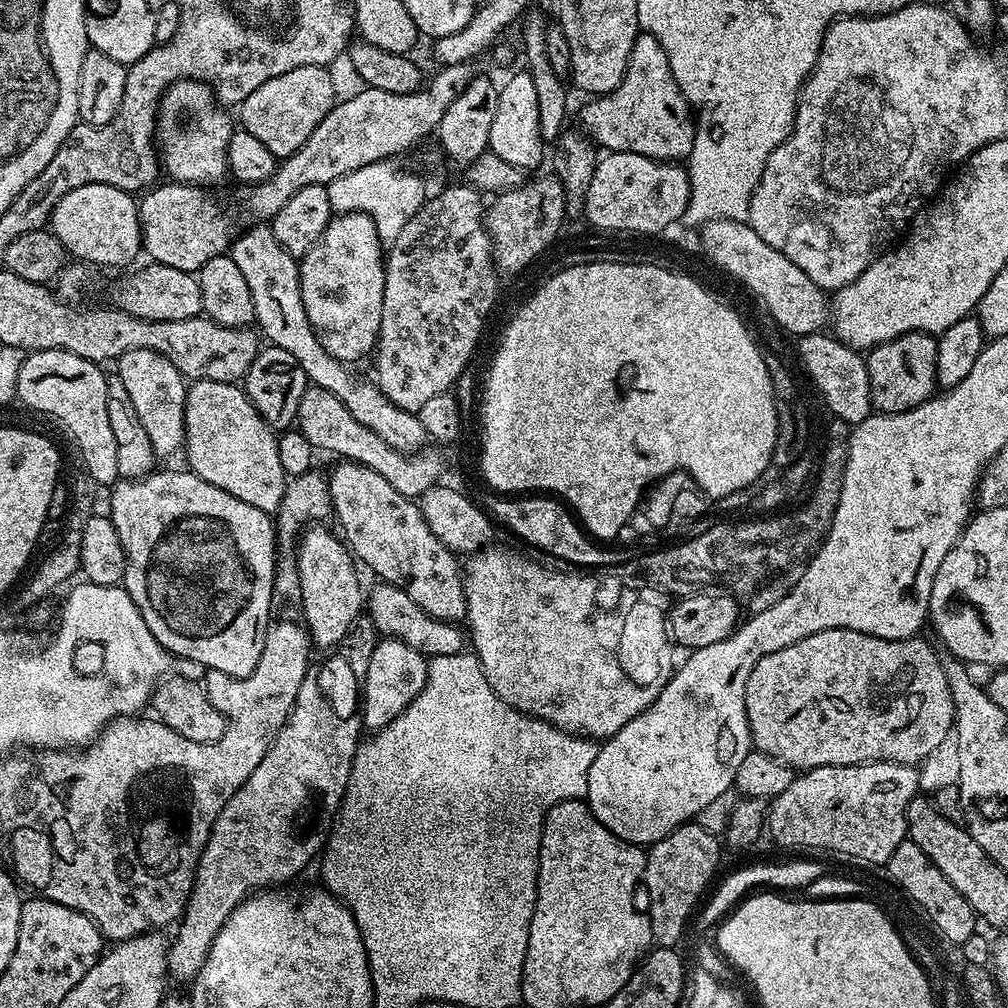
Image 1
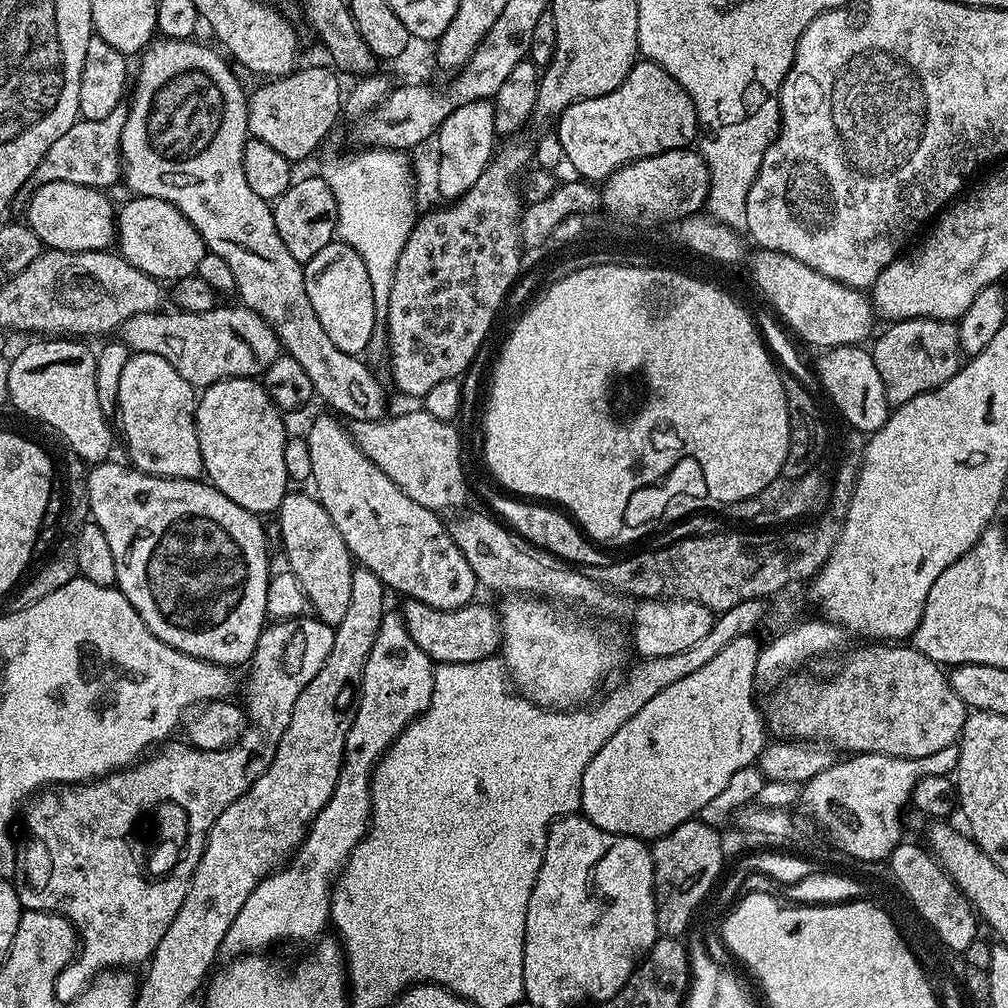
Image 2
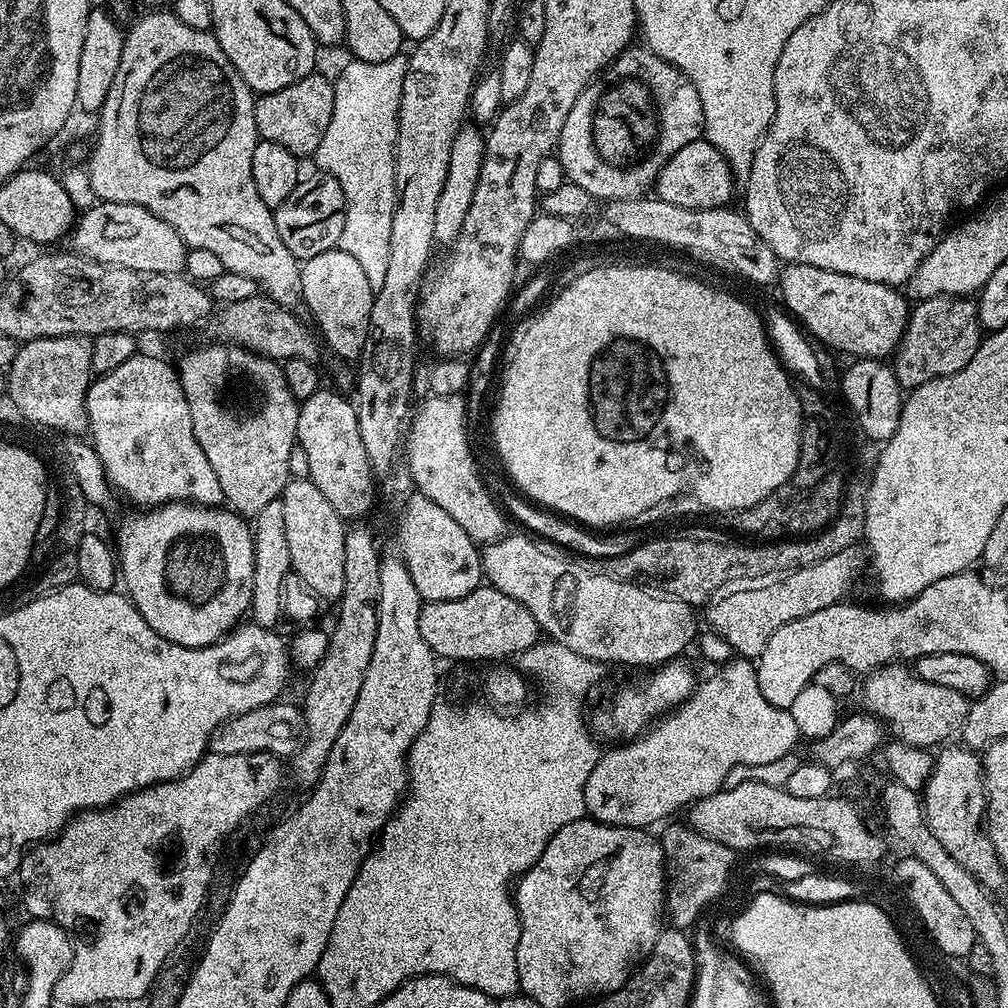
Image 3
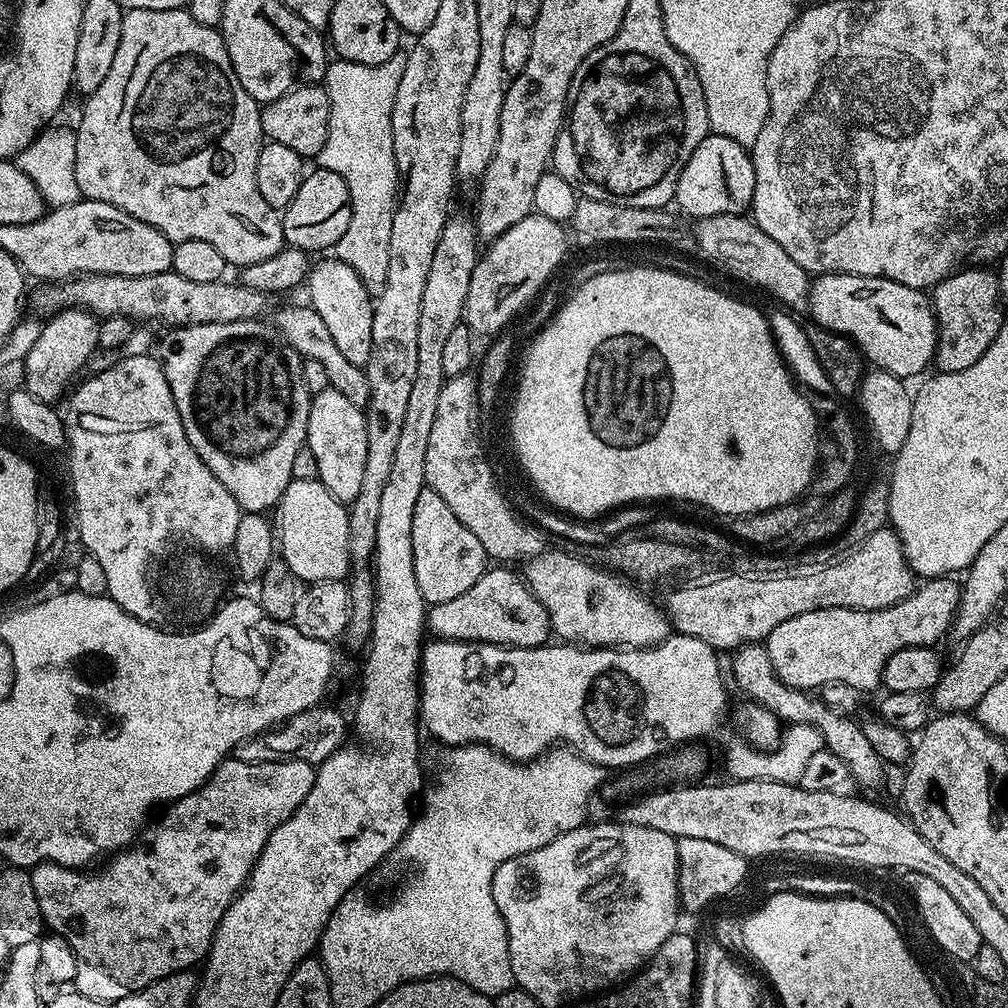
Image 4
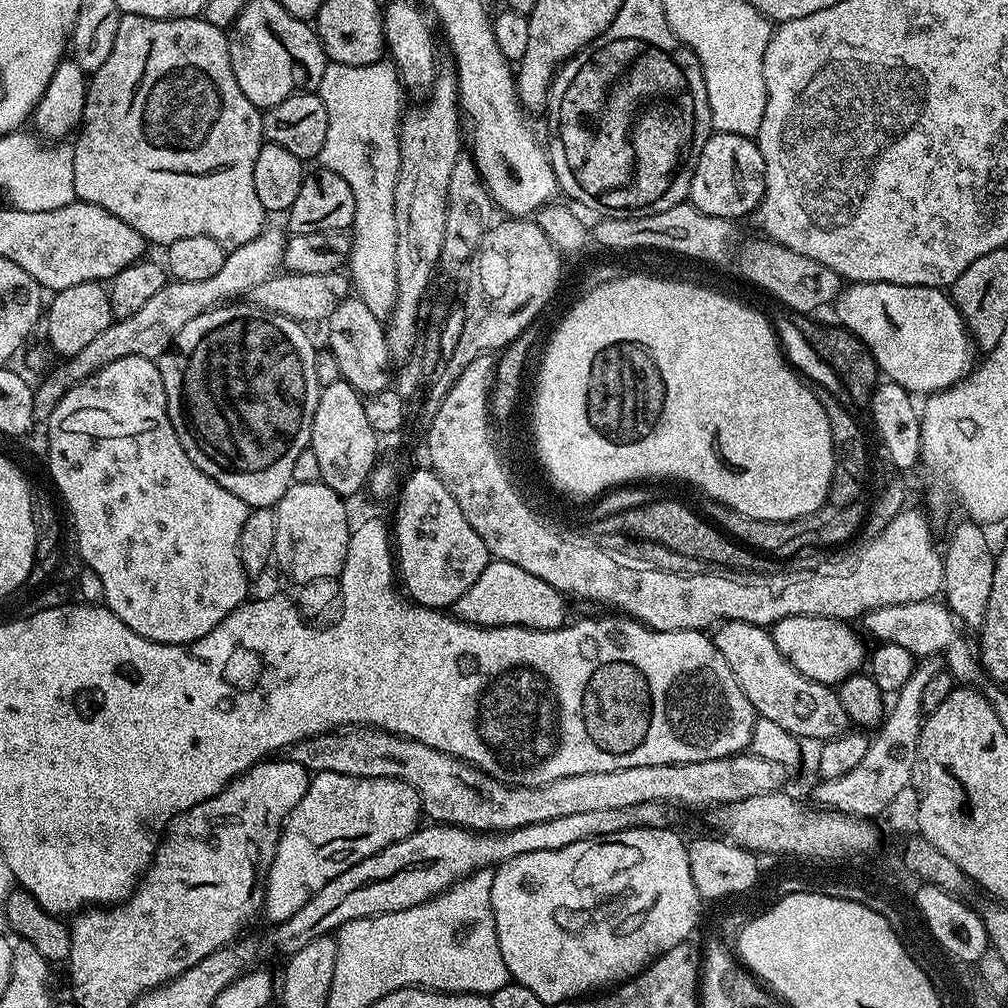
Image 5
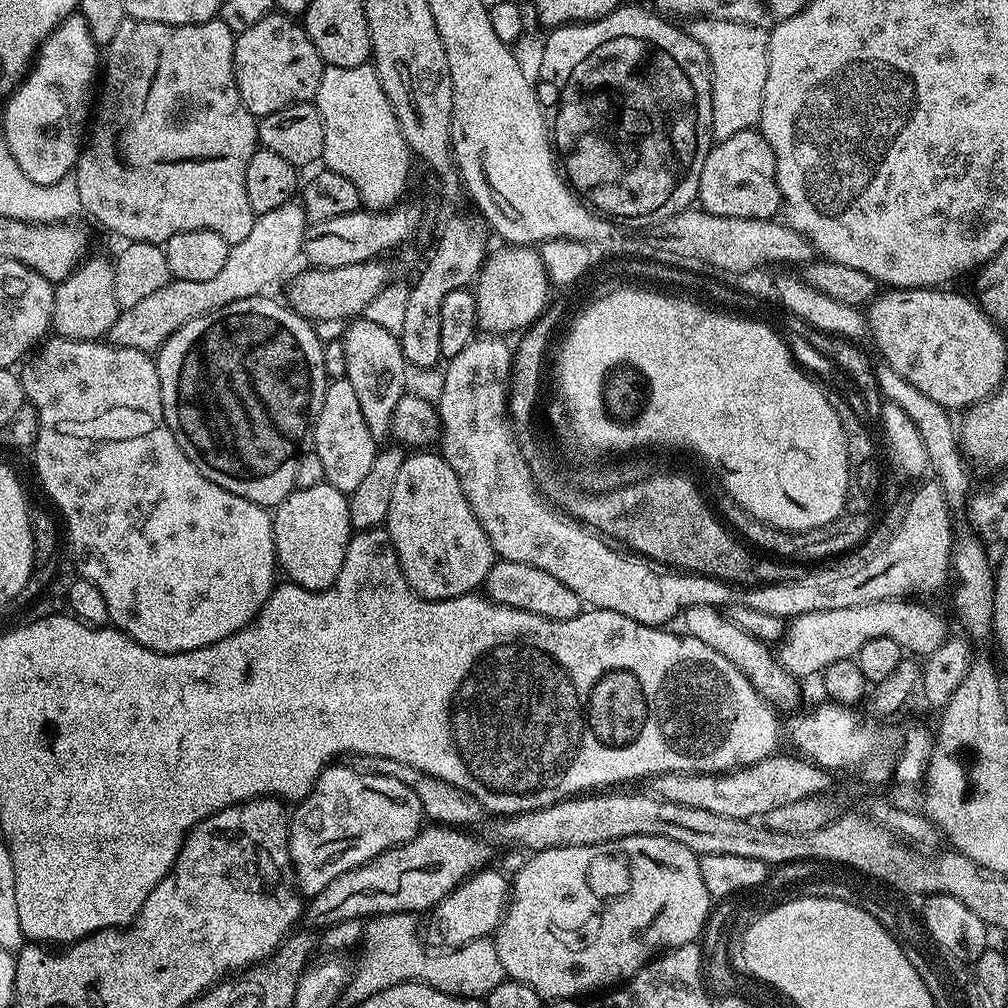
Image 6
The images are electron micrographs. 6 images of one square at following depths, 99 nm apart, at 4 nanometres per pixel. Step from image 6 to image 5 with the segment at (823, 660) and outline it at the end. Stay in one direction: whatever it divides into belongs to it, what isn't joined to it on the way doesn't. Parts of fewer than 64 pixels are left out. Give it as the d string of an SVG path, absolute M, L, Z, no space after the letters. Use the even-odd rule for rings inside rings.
M937 599L878 607L864 613L862 623L865 630L875 637L875 641L898 644L903 649L910 650L915 657L943 654L947 671L957 685L972 686L979 683L978 680L984 676L979 659L973 655L973 649L971 652L967 640L962 636L963 631L959 628L951 609Z

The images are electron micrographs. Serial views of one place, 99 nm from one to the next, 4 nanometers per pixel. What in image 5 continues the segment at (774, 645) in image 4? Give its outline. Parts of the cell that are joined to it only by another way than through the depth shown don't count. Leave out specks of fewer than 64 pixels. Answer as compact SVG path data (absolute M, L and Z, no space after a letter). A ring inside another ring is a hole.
M792 615L771 627L776 648L789 664L805 677L818 683L836 686L857 673L865 663L866 648L859 636L845 621L826 616Z

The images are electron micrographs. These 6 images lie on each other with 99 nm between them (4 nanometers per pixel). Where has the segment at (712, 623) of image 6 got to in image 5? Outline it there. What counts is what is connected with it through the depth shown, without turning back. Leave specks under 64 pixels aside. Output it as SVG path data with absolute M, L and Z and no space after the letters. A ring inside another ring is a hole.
M727 620L715 627L712 641L729 663L735 680L742 686L759 717L771 720L800 740L810 738L825 742L849 731L851 721L837 691L831 685L813 681L794 669L776 648L767 629L748 622Z

